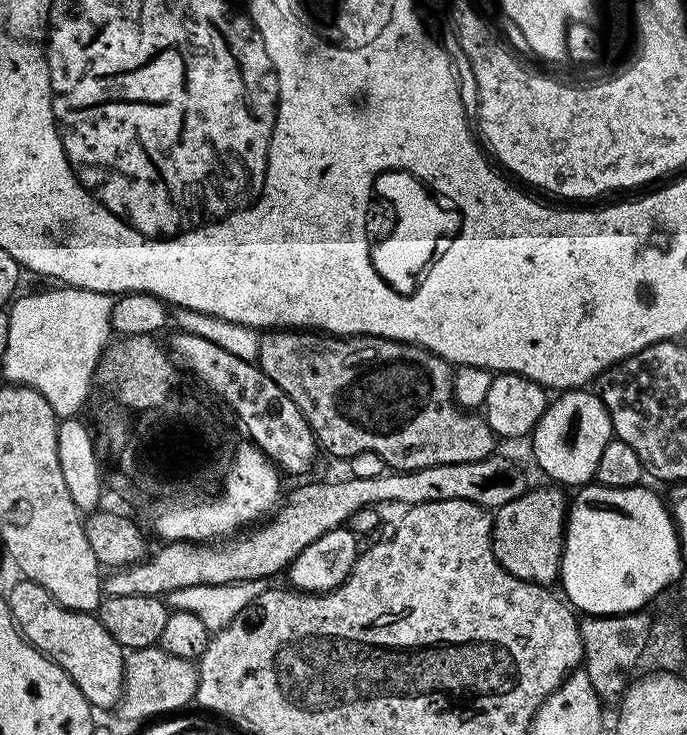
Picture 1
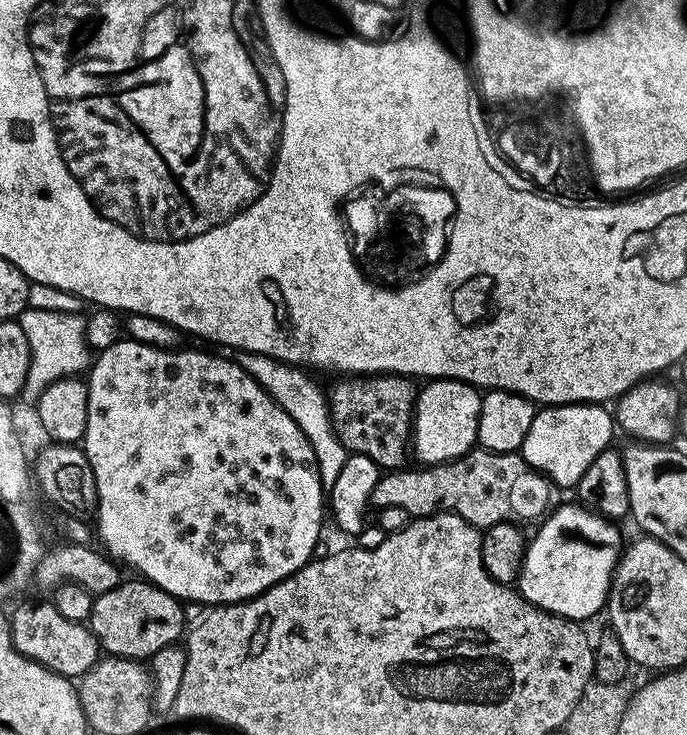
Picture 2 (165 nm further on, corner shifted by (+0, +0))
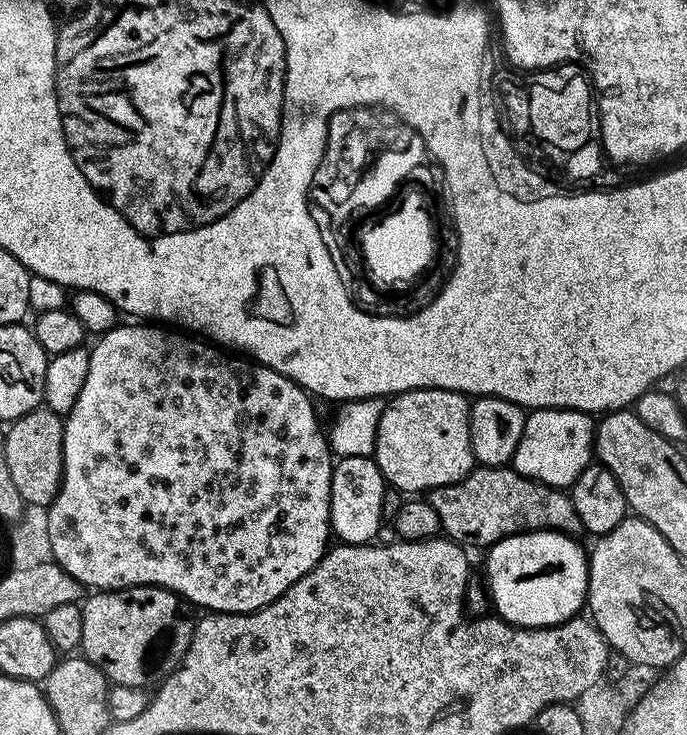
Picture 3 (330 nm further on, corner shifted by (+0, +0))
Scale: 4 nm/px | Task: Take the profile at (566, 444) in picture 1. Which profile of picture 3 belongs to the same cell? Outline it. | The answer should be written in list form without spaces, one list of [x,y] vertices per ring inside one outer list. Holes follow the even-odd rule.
[[[538,408],[526,415],[526,426],[522,430],[522,442],[518,442],[518,450],[514,450],[511,467],[519,476],[529,476],[561,490],[571,489],[578,474],[586,470],[586,466],[594,460],[594,420],[587,412],[574,412],[571,408]]]

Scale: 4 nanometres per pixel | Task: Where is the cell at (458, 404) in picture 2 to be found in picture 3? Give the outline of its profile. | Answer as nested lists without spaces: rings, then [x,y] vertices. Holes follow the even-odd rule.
[[[439,386],[434,388],[415,388],[401,392],[384,405],[382,422],[378,422],[378,438],[374,459],[380,473],[389,485],[392,484],[404,494],[424,494],[438,486],[458,482],[468,475],[474,467],[472,447],[470,446],[470,426],[468,410],[470,400],[463,392],[451,392]]]

